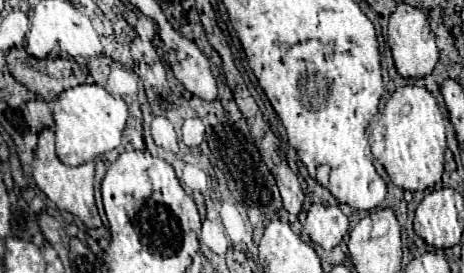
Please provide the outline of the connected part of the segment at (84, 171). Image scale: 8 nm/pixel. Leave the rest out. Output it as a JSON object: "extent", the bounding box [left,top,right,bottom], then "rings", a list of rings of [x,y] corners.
{"extent":[33,128,101,228],"rings":[[[45,128],[39,134],[39,144],[35,150],[35,162],[33,162],[33,178],[37,186],[47,194],[51,202],[57,204],[57,208],[71,212],[77,216],[87,228],[99,228],[101,218],[97,214],[95,198],[93,198],[93,176],[95,176],[95,164],[87,162],[83,166],[65,166],[57,154],[55,154],[55,132],[51,128]]]}

